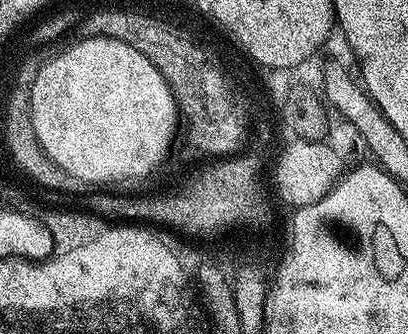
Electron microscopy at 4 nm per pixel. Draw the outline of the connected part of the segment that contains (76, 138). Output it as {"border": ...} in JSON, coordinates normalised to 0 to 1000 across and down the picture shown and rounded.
{"border":[[[216,108],[191,114],[174,144],[157,147],[145,168],[132,168],[123,183],[110,183],[100,195],[76,263],[76,377],[86,383],[88,413],[103,452],[127,488],[147,500],[152,512],[162,512],[176,539],[203,536],[223,557],[275,551],[284,539],[338,539],[346,527],[363,524],[375,503],[395,497],[397,476],[417,455],[417,404],[434,389],[436,377],[441,383],[441,344],[429,311],[424,275],[407,237],[392,222],[392,210],[382,210],[377,189],[363,174],[353,174],[353,162],[343,162],[343,150],[333,150],[333,138],[314,138],[314,126],[294,126],[284,114],[262,108]]]}

